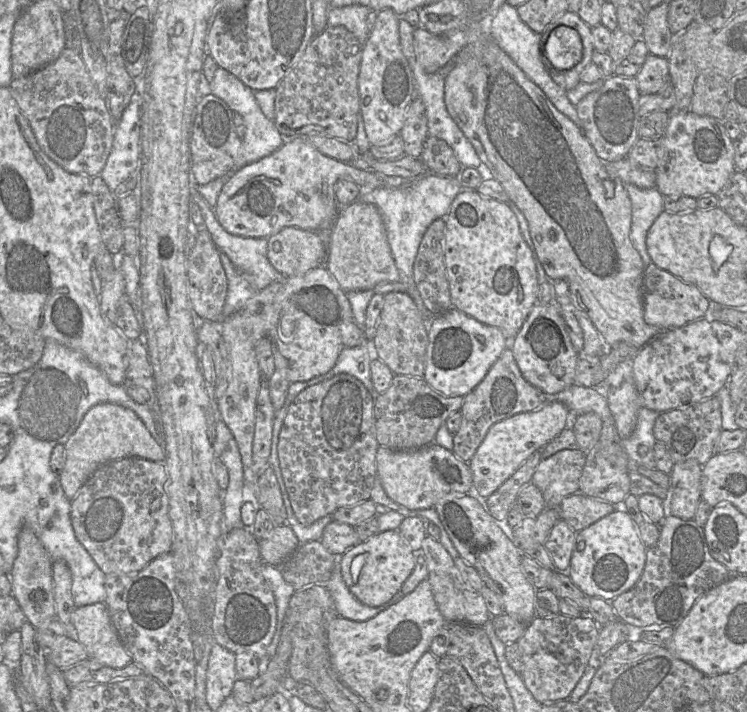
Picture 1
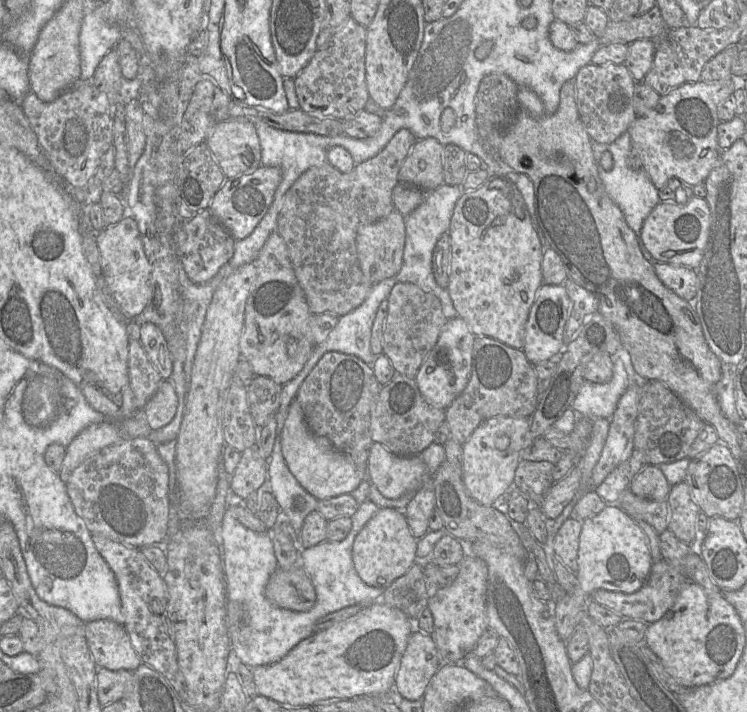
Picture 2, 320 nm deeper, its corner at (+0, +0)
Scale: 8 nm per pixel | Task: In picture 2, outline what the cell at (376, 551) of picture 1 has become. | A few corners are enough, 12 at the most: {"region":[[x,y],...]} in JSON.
{"region":[[379,508],[354,539],[365,584],[386,589],[415,562],[403,511]]}

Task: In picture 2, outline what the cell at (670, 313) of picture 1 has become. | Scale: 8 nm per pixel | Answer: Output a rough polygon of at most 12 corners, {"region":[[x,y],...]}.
{"region":[[652,266],[668,289],[687,302],[698,290],[694,269]]}

